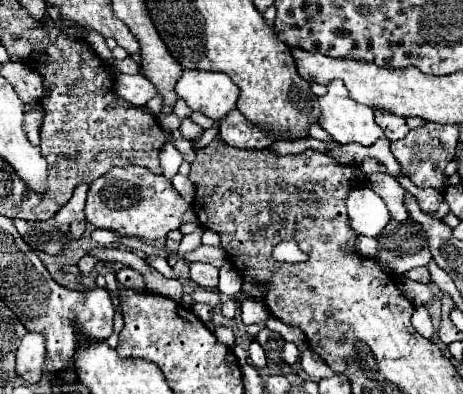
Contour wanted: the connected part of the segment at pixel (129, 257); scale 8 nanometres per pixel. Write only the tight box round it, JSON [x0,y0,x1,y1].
[108,250,182,302]

